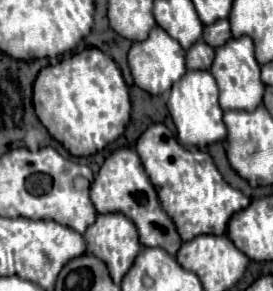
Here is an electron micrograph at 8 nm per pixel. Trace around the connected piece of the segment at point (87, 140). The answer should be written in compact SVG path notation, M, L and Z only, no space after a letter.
M86 48L70 58L60 60L56 66L46 66L40 70L34 82L34 110L40 122L48 128L48 132L72 156L90 156L100 152L106 144L114 142L124 132L130 120L130 96L116 62L98 48Z

